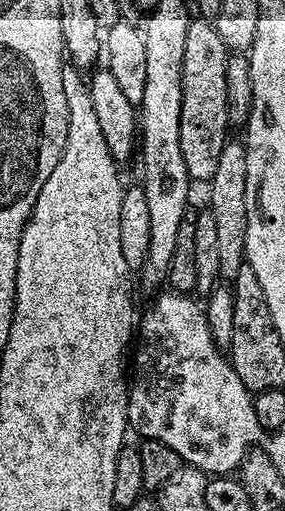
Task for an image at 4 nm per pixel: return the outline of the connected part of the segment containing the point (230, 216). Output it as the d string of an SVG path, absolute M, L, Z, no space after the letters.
M226 141L223 152L219 152L219 168L215 168L215 176L207 184L209 198L213 201L211 213L215 216L215 228L217 229L219 264L221 265L221 278L231 280L239 272L239 268L245 262L245 237L247 236L247 152L244 141Z

